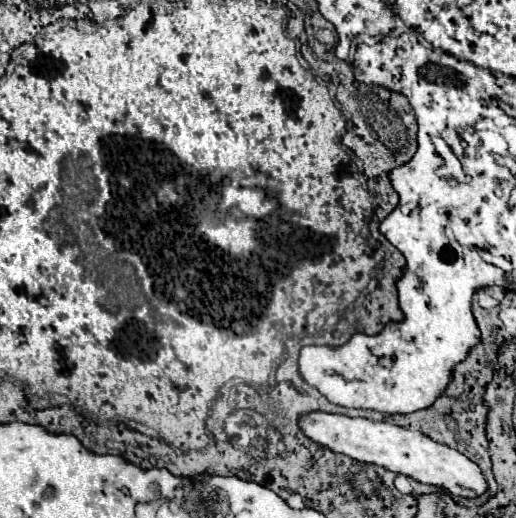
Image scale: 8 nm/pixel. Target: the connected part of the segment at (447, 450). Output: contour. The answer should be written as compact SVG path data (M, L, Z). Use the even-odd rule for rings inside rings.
M310 412L300 418L300 428L314 442L350 456L358 462L368 462L392 470L396 474L404 474L422 484L432 484L436 488L444 488L452 496L460 498L476 498L488 490L488 484L480 472L480 468L468 460L458 450L450 446L438 444L424 436L422 432L412 432L390 422L374 422L366 418L348 418L342 414L326 414L326 412Z

